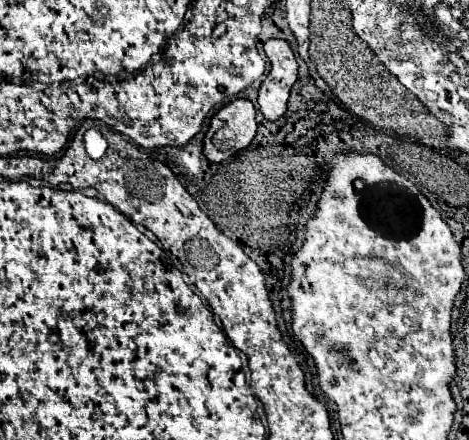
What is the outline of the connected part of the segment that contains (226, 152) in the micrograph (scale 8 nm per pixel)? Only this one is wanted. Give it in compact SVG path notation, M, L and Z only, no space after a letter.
M237 98L211 118L203 140L203 152L211 162L223 162L247 148L255 138L255 130L255 108L251 100Z

